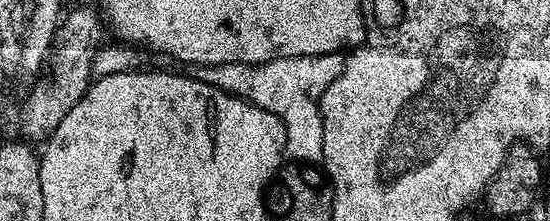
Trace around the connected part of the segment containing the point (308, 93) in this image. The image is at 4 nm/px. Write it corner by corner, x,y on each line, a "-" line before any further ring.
332,51
330,55
283,57
266,63
196,65
191,75
215,89
223,89
228,95
254,103
259,109
267,109
267,113
275,113
285,126
286,156
298,163
317,165
323,157
321,98
327,85
339,77
342,62
342,52

